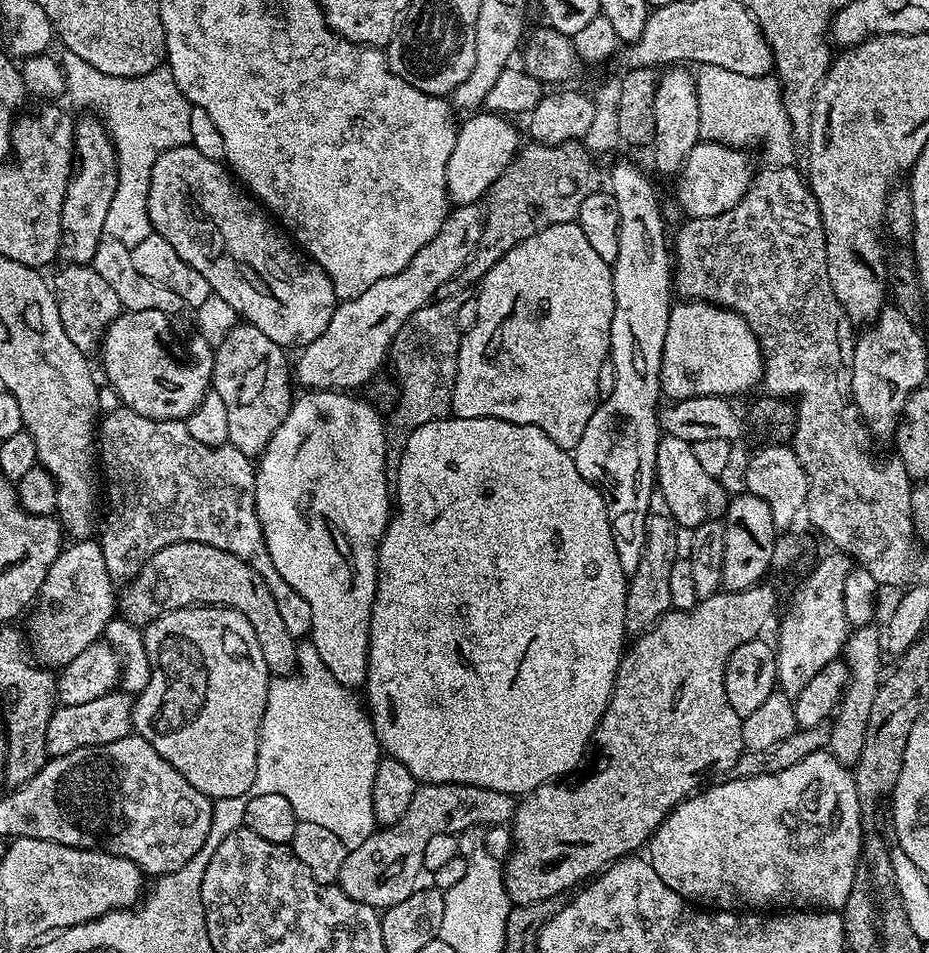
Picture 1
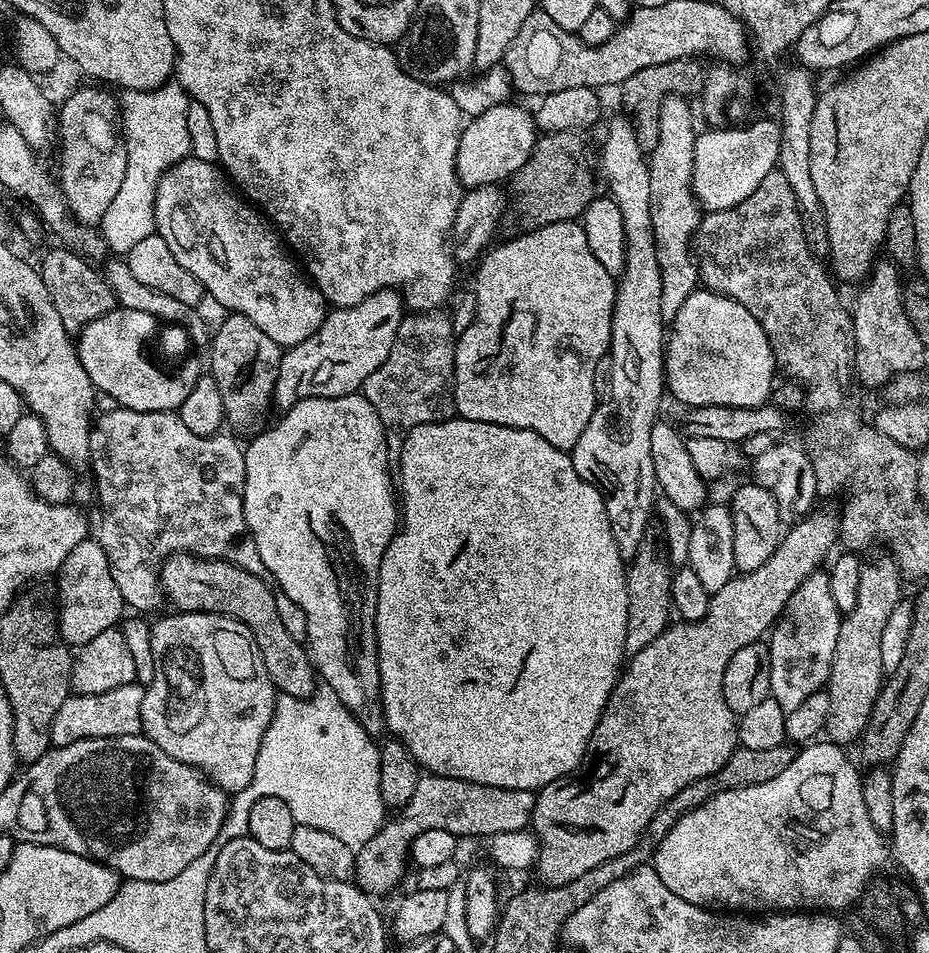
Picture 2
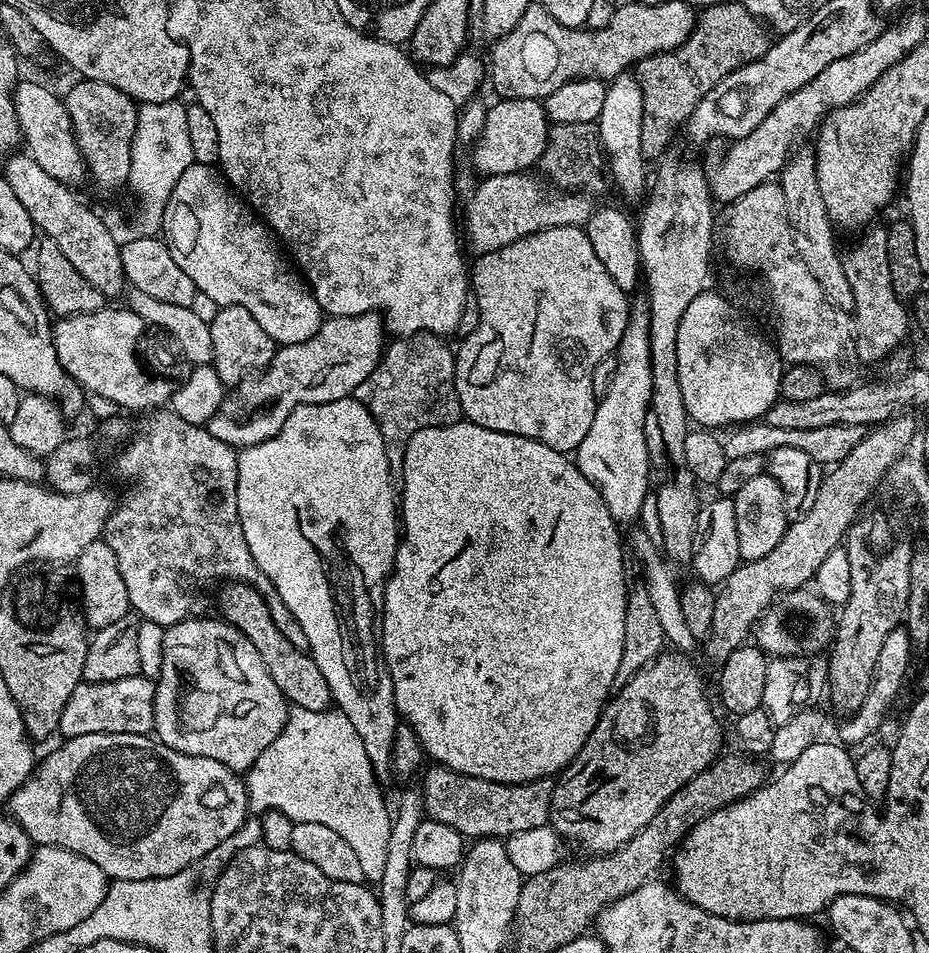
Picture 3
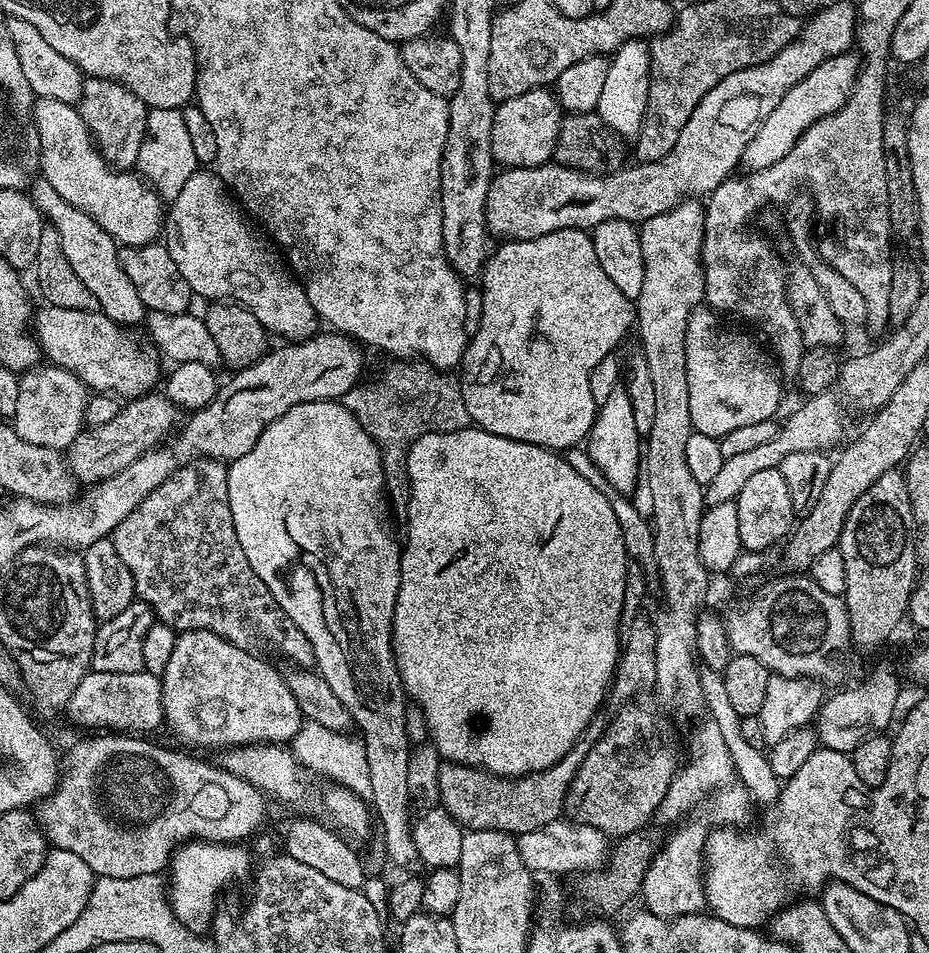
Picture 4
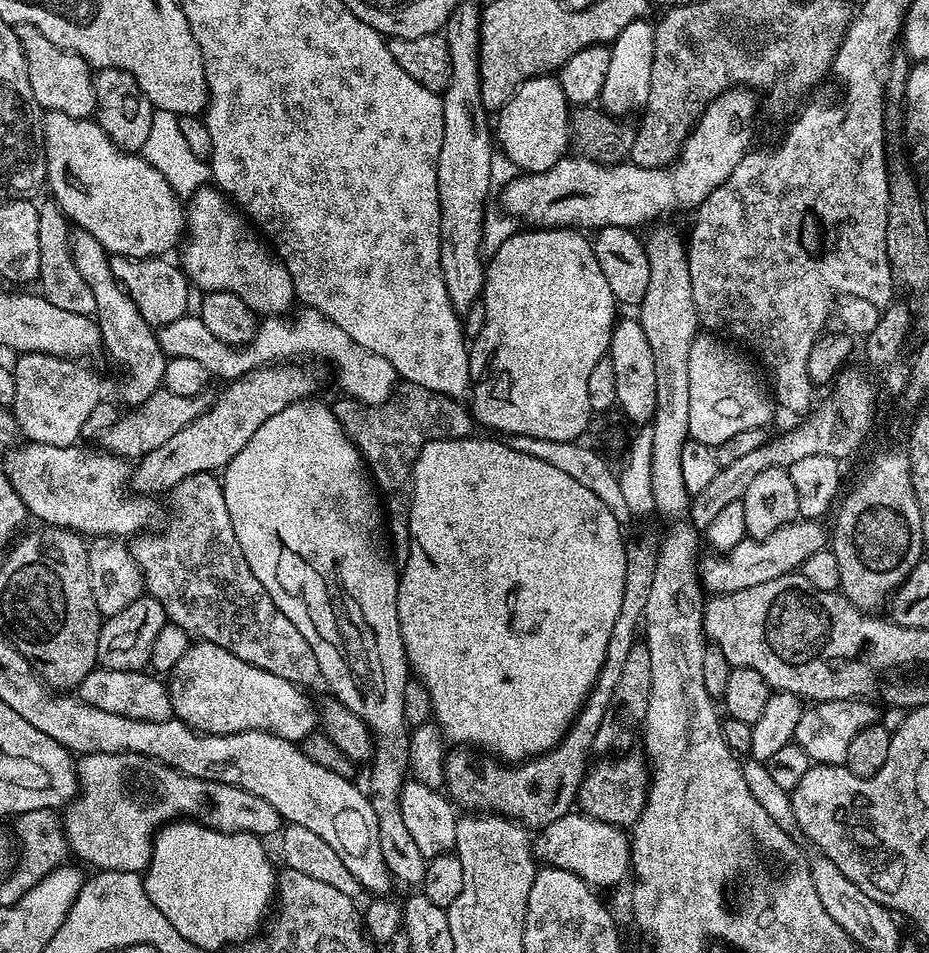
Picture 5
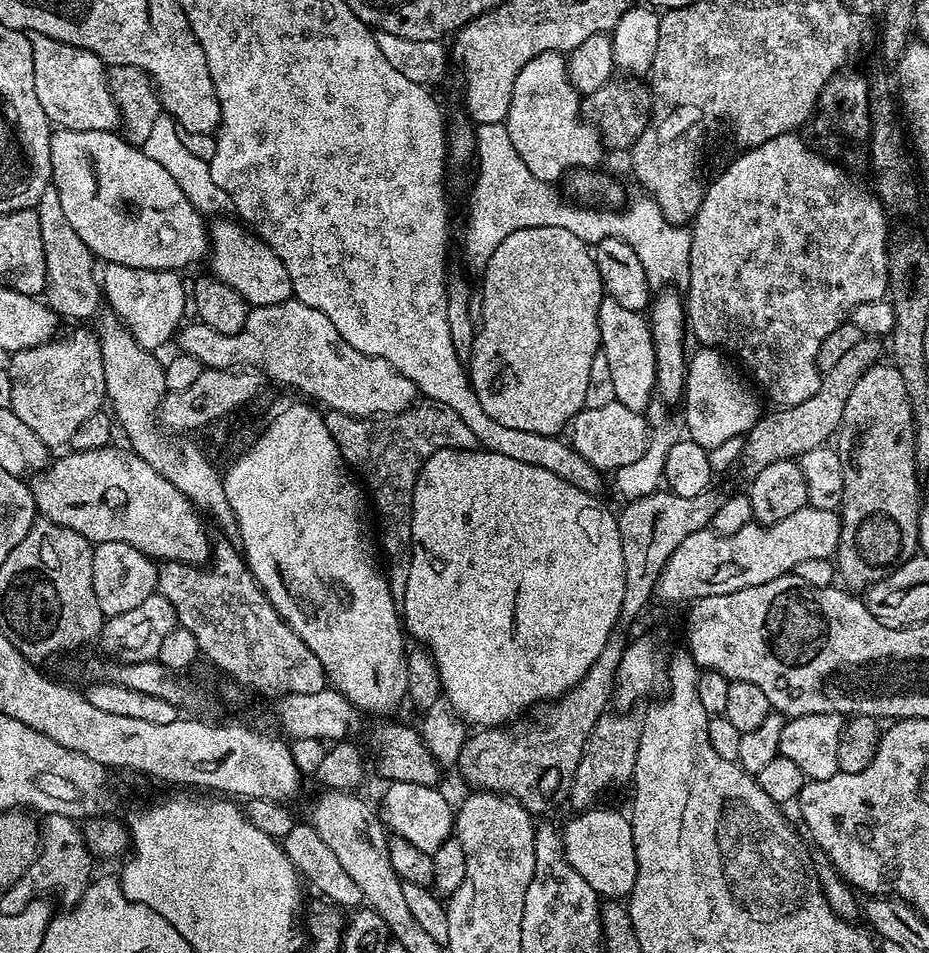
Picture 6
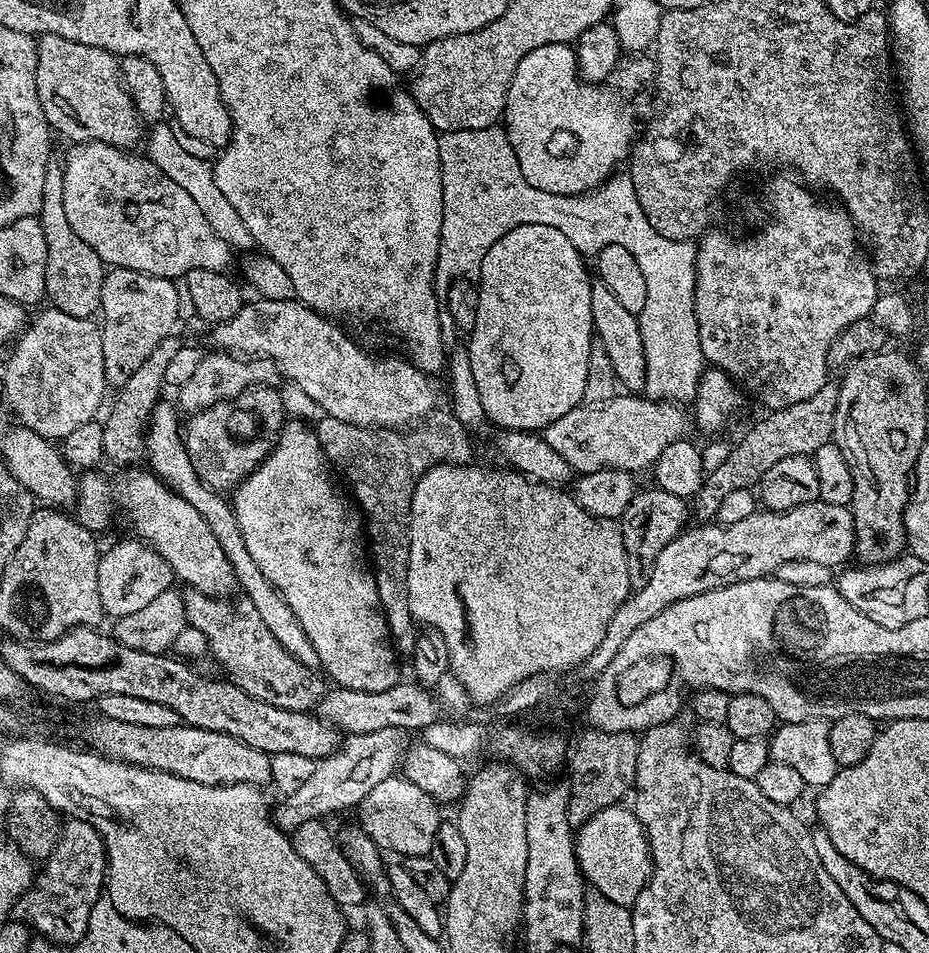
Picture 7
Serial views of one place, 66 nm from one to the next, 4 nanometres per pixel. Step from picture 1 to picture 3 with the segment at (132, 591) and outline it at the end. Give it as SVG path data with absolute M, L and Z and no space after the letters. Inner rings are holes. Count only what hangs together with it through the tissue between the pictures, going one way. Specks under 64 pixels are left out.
M228 582L223 585L220 592L219 615L235 628L240 629L250 642L254 642L254 650L262 654L262 662L266 670L270 670L270 678L274 678L274 686L282 690L285 700L294 708L302 710L329 711L333 698L330 686L326 686L326 678L322 678L322 670L312 660L311 655L305 649L296 648L278 626L274 626L274 618L270 618L270 610L258 594L258 590L251 584L243 582Z

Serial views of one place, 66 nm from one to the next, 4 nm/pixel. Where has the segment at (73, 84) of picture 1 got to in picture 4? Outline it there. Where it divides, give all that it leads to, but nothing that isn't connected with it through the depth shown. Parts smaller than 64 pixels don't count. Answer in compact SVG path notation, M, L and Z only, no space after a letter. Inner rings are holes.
M149 108L146 134L142 146L138 150L135 171L151 185L162 201L171 202L174 198L178 198L182 186L186 186L186 181L190 179L190 174L194 174L197 170L194 146L190 142L190 133L186 130L186 118L183 111L179 108Z

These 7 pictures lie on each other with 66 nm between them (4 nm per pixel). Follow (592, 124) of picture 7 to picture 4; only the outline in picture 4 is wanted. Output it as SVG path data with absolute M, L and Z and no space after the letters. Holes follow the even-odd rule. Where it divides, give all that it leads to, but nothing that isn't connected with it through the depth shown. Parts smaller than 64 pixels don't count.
M535 88L509 100L499 101L493 114L492 154L504 168L529 168L549 163L556 151L562 109L548 88Z

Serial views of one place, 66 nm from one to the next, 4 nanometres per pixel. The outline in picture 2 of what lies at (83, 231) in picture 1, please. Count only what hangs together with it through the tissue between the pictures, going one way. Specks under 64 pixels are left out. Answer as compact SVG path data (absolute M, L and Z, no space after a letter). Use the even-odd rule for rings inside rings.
M92 86L96 88L76 88L64 100L64 105L58 108L58 149L60 148L60 172L58 171L58 183L62 194L68 203L68 210L73 220L78 224L85 226L99 225L102 214L106 214L106 210L110 206L110 202L114 202L118 190L122 186L122 181L126 179L126 150L122 147L122 125L120 122L120 106L115 95L111 96L109 89L104 86Z

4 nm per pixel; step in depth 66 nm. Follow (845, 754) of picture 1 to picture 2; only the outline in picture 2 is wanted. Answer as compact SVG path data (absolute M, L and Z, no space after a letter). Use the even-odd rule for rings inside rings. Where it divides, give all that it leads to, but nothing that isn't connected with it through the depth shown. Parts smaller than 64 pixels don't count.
M883 555L869 564L868 561L861 563L858 602L854 604L854 610L843 613L838 630L838 646L834 646L832 669L826 685L830 710L826 714L824 732L831 743L841 746L855 745L863 737L872 717L874 702L886 679L882 666L882 630L894 606L901 603L902 573L891 555Z

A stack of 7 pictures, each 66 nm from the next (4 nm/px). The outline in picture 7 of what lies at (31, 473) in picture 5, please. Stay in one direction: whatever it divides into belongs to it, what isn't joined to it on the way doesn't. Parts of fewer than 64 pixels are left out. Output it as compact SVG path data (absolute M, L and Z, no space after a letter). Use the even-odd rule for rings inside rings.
M88 470L79 477L78 487L76 490L76 499L74 501L75 519L79 520L84 528L88 528L94 534L100 534L100 531L107 526L112 520L112 504L116 504L116 508L136 527L135 535L144 543L149 544L165 562L172 567L173 577L177 581L180 580L191 591L204 592L207 596L217 598L228 594L231 588L237 587L236 576L232 573L230 562L226 558L226 554L222 550L222 546L218 546L218 538L214 538L210 526L206 526L206 522L202 519L202 514L198 514L198 510L194 510L194 506L190 506L190 502L186 502L186 498L177 496L155 472L151 470L143 470L144 472L132 472L136 470L128 470L125 476L120 476L113 486L106 477L100 473L100 470Z

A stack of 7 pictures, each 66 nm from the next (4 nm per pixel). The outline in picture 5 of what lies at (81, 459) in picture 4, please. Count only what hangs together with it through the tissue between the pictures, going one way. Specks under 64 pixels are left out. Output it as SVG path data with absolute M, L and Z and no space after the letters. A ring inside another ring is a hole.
M161 386L157 392L150 394L146 402L140 404L135 410L128 410L114 422L109 429L104 431L102 437L102 448L105 452L111 452L114 456L125 458L139 458L150 454L150 450L158 450L162 442L174 438L178 430L190 426L194 418L198 418L207 410L210 403L209 397L201 394L199 396L183 396L182 394L170 394Z

